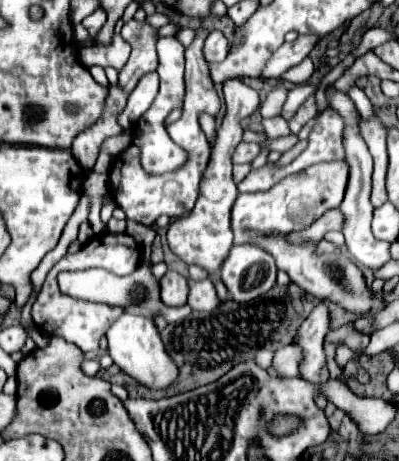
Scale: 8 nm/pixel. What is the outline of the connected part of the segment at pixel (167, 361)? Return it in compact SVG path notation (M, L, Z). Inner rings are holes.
M123 314L109 330L107 330L107 340L109 340L109 354L113 362L131 378L135 378L143 388L147 390L165 390L169 388L177 376L179 368L177 364L169 358L165 352L165 346L159 338L159 332L149 318L141 318L135 314Z

